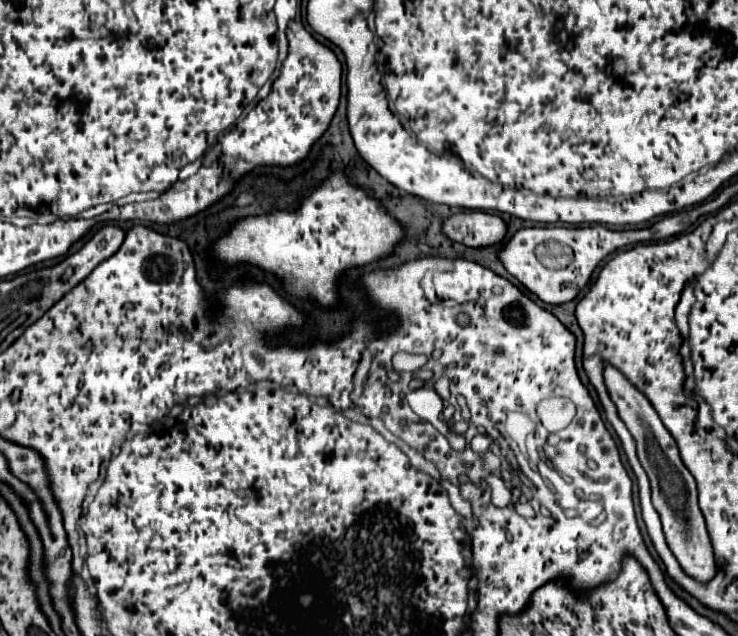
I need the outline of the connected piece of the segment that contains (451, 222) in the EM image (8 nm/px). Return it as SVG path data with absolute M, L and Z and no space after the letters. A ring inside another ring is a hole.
M460 211L442 221L442 233L468 247L486 247L504 239L506 223L492 213Z

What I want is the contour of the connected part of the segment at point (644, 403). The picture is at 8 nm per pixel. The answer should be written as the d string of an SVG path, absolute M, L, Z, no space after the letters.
M610 363L604 365L604 381L606 381L606 389L610 393L610 399L614 401L616 409L618 409L618 417L626 423L626 427L630 429L630 435L636 441L638 459L640 459L640 463L646 469L646 475L650 479L652 505L662 519L662 527L664 527L668 547L672 549L674 557L678 559L678 563L686 575L690 575L702 583L712 581L718 573L718 565L714 561L714 549L710 545L710 537L706 533L706 523L704 523L702 511L698 507L696 481L690 475L690 471L686 469L686 465L682 463L674 437L662 425L658 413L654 411L654 407L646 399L646 395L642 391L638 391Z

